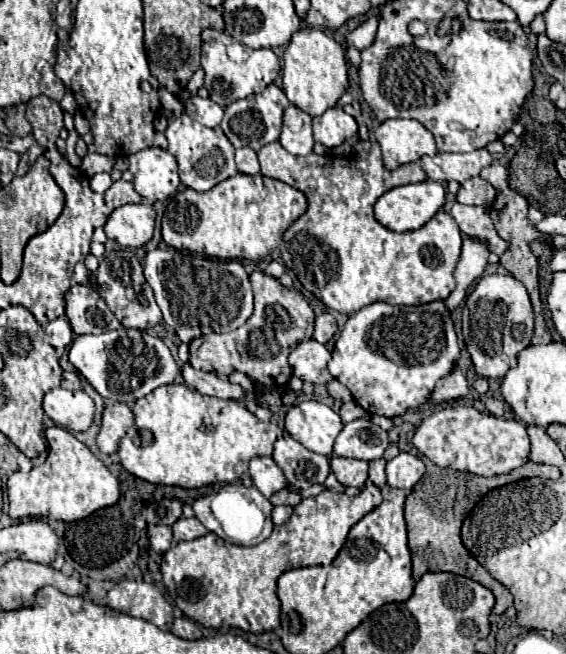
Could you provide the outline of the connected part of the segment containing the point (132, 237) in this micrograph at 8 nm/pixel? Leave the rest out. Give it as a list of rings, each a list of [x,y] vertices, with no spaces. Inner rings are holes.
[[[126,204],[116,208],[108,222],[104,224],[104,232],[110,240],[118,242],[126,248],[140,248],[144,246],[154,232],[154,218],[156,212],[150,204]]]

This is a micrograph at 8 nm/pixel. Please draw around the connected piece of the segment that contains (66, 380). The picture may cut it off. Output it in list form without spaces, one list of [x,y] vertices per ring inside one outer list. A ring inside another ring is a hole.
[[[63,372],[61,386],[70,390],[82,389],[81,380],[75,372]]]

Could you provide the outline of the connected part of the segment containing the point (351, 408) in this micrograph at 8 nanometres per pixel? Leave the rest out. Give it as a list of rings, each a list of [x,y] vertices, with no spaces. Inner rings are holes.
[[[346,402],[346,404],[340,406],[340,418],[342,418],[343,424],[364,418],[364,416],[366,416],[366,412],[356,402]]]

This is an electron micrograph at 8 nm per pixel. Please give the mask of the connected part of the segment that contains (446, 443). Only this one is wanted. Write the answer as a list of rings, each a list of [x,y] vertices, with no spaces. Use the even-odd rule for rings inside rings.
[[[452,406],[434,412],[418,426],[412,442],[416,450],[428,456],[434,464],[478,476],[496,476],[520,468],[528,462],[530,454],[530,440],[522,422],[496,418],[490,412],[478,412],[476,408],[466,406]]]

